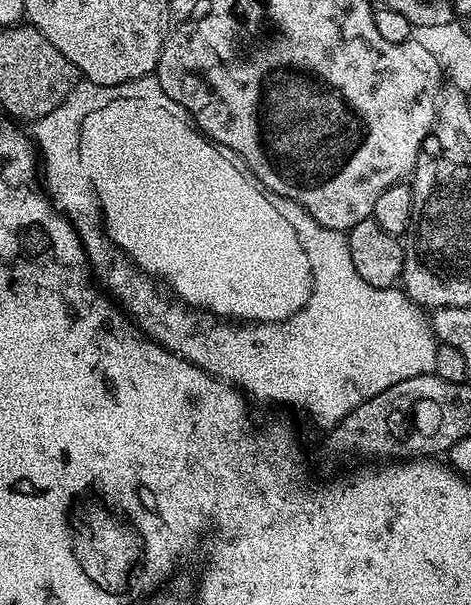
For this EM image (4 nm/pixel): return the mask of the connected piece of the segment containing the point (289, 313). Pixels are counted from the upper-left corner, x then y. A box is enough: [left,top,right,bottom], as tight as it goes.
[32,76,440,431]

